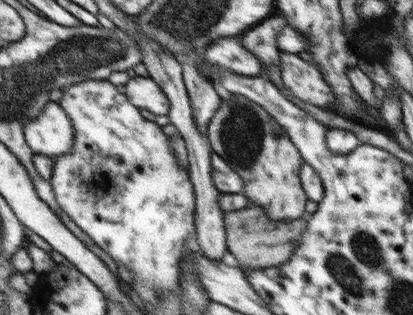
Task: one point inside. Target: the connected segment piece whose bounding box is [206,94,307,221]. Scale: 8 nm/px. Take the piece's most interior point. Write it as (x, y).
(259, 150)

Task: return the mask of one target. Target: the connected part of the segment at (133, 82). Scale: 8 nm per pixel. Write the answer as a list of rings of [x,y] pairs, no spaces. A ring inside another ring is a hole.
[[[136,75],[124,85],[122,93],[136,108],[148,110],[157,116],[168,115],[170,108],[168,98],[160,86],[149,77],[142,78]]]

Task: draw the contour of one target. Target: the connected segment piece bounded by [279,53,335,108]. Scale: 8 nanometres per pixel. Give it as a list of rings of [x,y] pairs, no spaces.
[[[280,53],[279,60],[282,80],[292,96],[321,108],[328,108],[335,101],[330,85],[316,64],[308,64],[298,54]]]

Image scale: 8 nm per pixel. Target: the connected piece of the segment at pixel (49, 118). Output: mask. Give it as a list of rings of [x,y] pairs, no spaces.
[[[50,102],[39,113],[40,116],[36,116],[34,120],[23,125],[25,140],[34,154],[46,155],[55,160],[57,156],[70,152],[74,142],[74,127],[64,109],[56,102]]]

